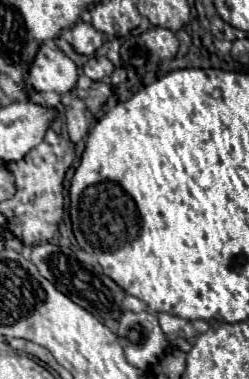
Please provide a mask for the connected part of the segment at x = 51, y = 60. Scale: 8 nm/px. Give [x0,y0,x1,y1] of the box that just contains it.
[24,44,76,94]

